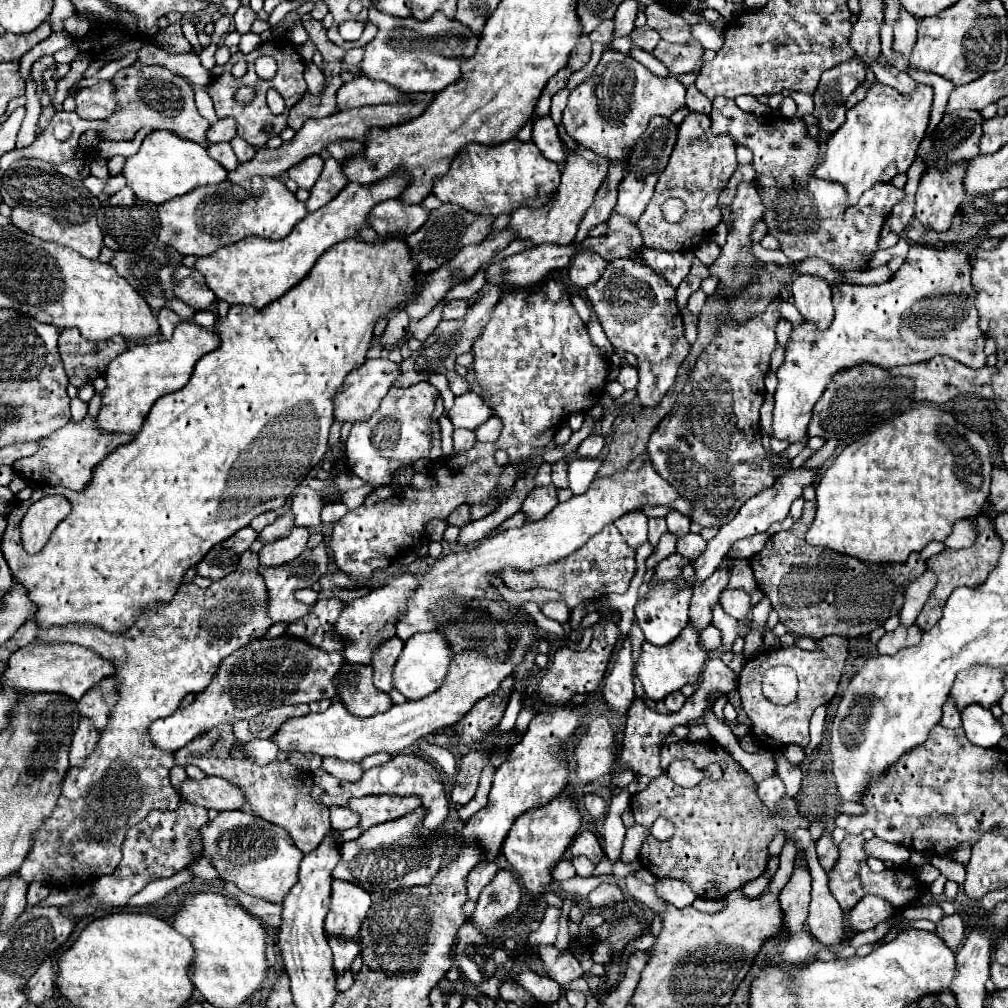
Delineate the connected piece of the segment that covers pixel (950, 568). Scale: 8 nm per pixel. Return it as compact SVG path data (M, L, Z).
M979 515L979 517L975 519L975 523L977 523L979 537L977 537L977 543L975 543L973 547L969 547L969 549L959 549L959 551L949 551L949 549L945 549L945 551L941 551L939 555L935 555L933 559L929 559L929 563L927 563L927 567L929 567L931 571L935 571L935 575L937 575L939 581L937 581L937 587L933 589L929 601L925 603L925 607L921 609L921 613L919 613L919 617L917 617L917 625L919 625L923 631L931 629L931 627L941 619L941 611L943 611L943 607L945 607L949 595L951 595L959 585L967 585L967 587L979 587L979 585L983 585L983 581L987 579L987 575L989 575L989 573L995 569L995 565L997 565L997 559L999 559L999 555L1001 555L1003 541L999 539L999 535L997 535L997 531L995 531L993 521L991 521L987 515Z

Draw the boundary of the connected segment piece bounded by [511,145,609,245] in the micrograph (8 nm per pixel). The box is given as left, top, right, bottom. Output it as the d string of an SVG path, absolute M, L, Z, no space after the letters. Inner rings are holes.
M577 145L575 149L567 149L561 183L559 183L559 189L553 195L553 199L539 209L519 207L511 215L511 227L517 231L519 239L531 239L535 245L541 245L541 243L569 245L569 243L573 243L579 223L585 217L585 211L591 207L591 201L607 175L607 167L609 167L607 157L591 153L589 149L583 149L583 145Z

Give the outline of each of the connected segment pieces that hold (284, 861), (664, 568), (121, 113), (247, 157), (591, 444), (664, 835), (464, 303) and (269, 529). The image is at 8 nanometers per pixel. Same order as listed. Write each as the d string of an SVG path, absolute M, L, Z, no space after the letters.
M223 811L201 829L203 857L215 861L221 879L235 883L243 893L261 897L269 903L283 903L283 897L297 881L303 853L295 847L283 827L245 811Z
M673 553L673 555L665 557L665 559L657 565L655 577L657 577L657 579L673 579L673 577L679 577L679 575L681 575L681 569L683 569L685 565L691 565L691 561L685 559L683 555Z
M133 63L129 67L119 69L111 79L111 83L115 85L117 109L111 113L111 117L105 119L107 127L99 131L99 139L131 141L141 127L153 127L153 129L171 131L199 145L205 143L205 131L209 129L209 123L199 115L193 99L193 87L189 85L187 79L159 65Z
M235 137L233 141L231 141L231 147L233 147L233 151L235 151L235 155L237 155L237 159L239 159L239 163L245 163L245 161L251 161L251 157L255 155L255 147L251 147L247 141L243 141L241 137Z
M589 435L577 449L581 457L597 457L603 449L603 437L601 435Z
M659 817L649 829L649 832L660 841L670 839L673 836L674 831L675 828L673 824L664 817Z
M455 299L443 309L443 319L461 319L467 313L469 301L467 299Z
M289 509L289 511L285 511L281 517L277 517L275 523L267 525L267 527L263 529L263 533L259 533L259 537L261 537L265 543L283 539L283 537L287 537L287 535L291 533L291 529L295 527L293 521L295 521L295 515L293 515L291 509Z

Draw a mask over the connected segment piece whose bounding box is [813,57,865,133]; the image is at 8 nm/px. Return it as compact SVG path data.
M859 57L843 61L841 65L823 73L819 87L813 95L813 115L821 123L821 131L833 133L845 121L845 99L865 81L865 65Z

